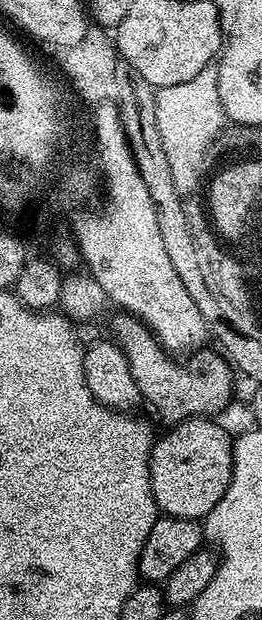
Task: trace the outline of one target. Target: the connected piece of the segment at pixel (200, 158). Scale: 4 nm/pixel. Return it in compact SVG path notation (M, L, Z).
M210 67L199 71L195 79L187 79L187 83L175 83L171 87L156 90L155 123L159 126L159 136L163 139L163 151L167 155L167 163L171 166L171 180L175 183L175 191L183 199L201 185L201 176L205 173L205 156L217 137L217 132L227 125L225 108L220 99L219 75L216 68Z

